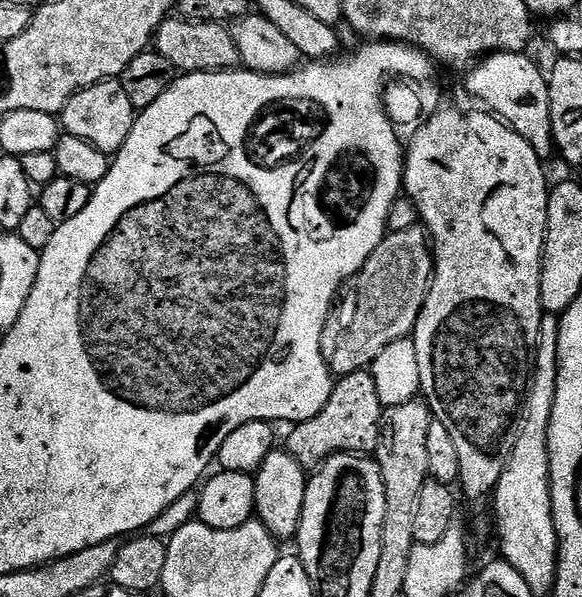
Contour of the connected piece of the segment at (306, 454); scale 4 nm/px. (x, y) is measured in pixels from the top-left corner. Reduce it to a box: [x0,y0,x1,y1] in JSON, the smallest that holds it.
[286,369,385,471]

